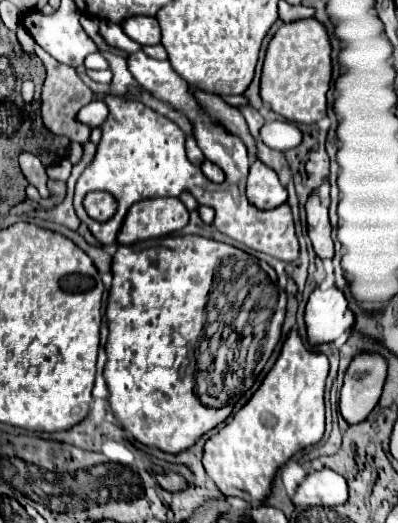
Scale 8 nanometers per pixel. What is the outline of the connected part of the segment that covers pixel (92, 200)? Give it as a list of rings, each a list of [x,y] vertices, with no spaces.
[[[92,191],[85,196],[83,205],[87,214],[93,216],[93,220],[105,222],[116,212],[117,202],[114,200],[107,192]]]

